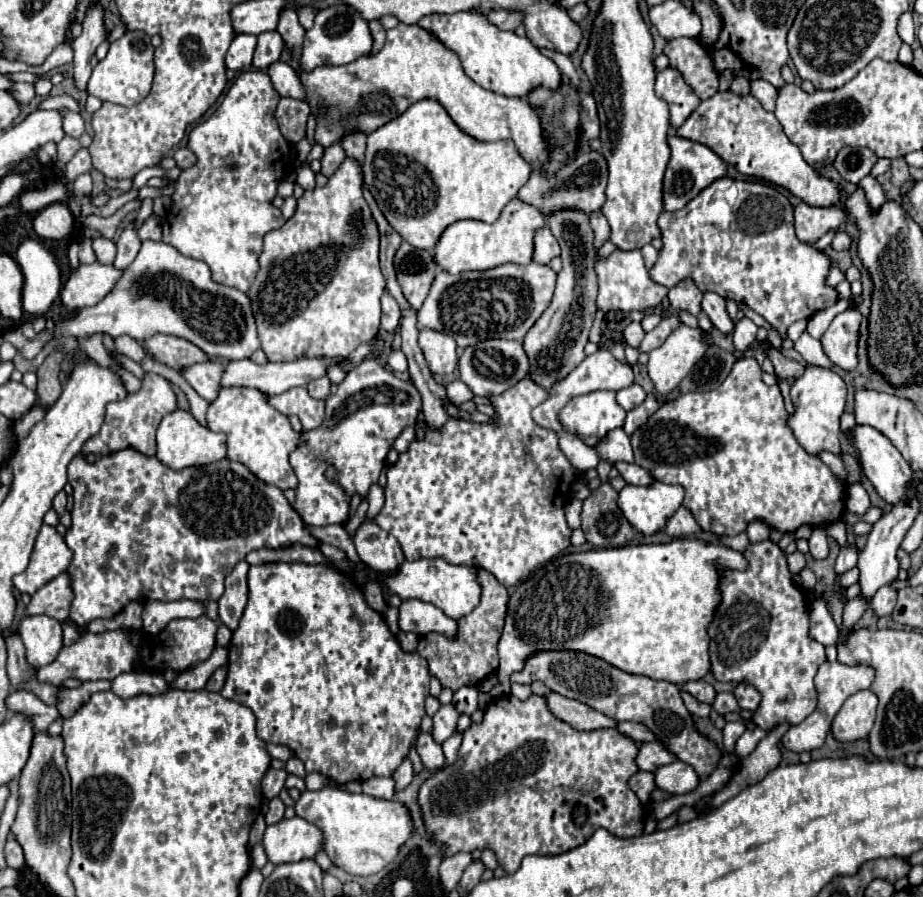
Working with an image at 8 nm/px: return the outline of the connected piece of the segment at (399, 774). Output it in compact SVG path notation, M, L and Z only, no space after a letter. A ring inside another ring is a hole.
M405 757L403 763L397 767L397 771L393 773L393 779L397 783L397 791L405 789L411 783L411 779L413 779L413 763L411 763L409 757Z

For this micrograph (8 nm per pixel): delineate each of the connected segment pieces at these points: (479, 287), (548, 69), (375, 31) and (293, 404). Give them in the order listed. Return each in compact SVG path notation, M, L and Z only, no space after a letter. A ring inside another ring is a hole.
M533 261L529 265L505 263L487 271L465 271L457 275L439 271L423 307L417 313L417 329L429 327L453 335L457 345L463 349L493 337L521 341L549 305L555 279L557 275L549 265L537 265ZM509 281L513 281L513 289L507 287Z
M477 9L455 15L427 15L417 25L431 31L447 49L457 53L465 73L477 85L499 95L525 97L533 87L557 87L563 79L557 65L541 55L527 37L519 37L513 31L501 31Z
M373 19L369 23L369 27L371 27L371 35L373 35L373 49L371 49L371 53L377 53L383 47L383 43L385 43L385 27L381 25L379 19Z
M295 387L293 391L285 391L285 395L269 397L269 403L283 415L297 415L303 423L303 429L317 427L325 411L325 401L309 397L305 387Z

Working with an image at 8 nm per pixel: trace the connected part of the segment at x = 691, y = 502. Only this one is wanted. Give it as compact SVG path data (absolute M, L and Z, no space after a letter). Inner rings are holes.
M741 357L735 361L729 377L713 391L709 393L683 393L677 399L661 405L661 409L657 413L653 413L649 417L649 421L645 423L645 427L639 427L633 435L631 435L631 445L633 445L633 453L635 453L635 463L645 467L657 481L661 483L679 483L685 489L685 501L683 505L693 513L695 521L701 525L703 531L711 531L715 535L739 535L741 531L747 529L747 523L753 519L763 519L765 523L769 523L769 527L775 527L779 531L795 531L801 525L827 525L833 521L839 521L845 509L845 487L843 483L837 481L837 477L831 473L831 469L817 457L817 455L809 455L793 437L793 433L789 431L785 419L787 419L787 411L783 407L783 397L779 393L777 385L765 385L761 379L761 367L753 357Z

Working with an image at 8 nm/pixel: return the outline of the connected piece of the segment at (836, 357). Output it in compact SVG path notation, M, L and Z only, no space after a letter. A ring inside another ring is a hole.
M847 309L839 313L825 335L821 337L823 349L829 359L845 371L851 371L857 365L857 329L861 313L857 309Z

